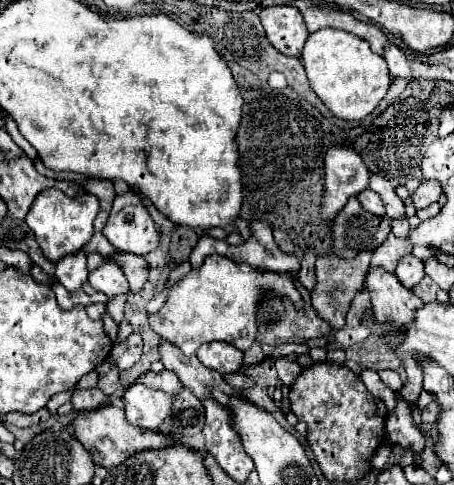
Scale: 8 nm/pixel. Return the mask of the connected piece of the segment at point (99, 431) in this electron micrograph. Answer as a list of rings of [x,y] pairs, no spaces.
[[[100,406],[88,412],[78,412],[76,418],[72,420],[72,426],[74,426],[74,436],[90,452],[90,456],[94,458],[94,464],[104,468],[114,468],[122,464],[134,452],[148,450],[148,448],[166,448],[170,442],[174,442],[170,436],[162,436],[158,432],[128,424],[124,418],[124,410],[114,406]]]

